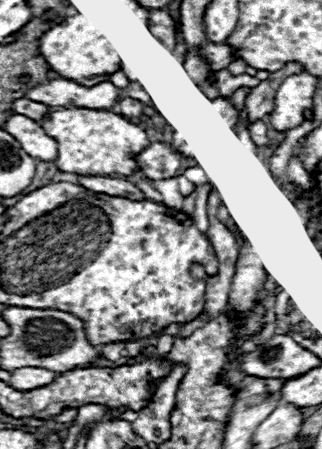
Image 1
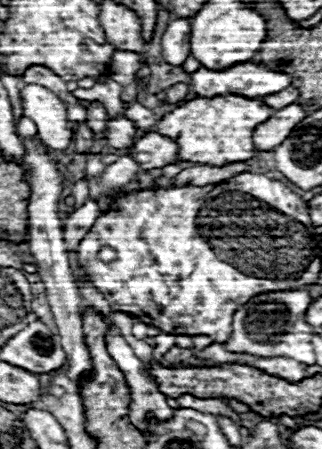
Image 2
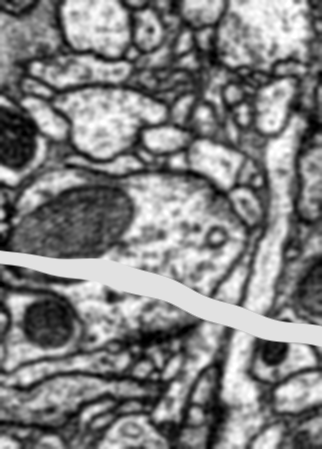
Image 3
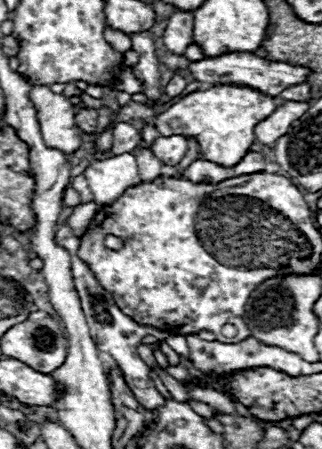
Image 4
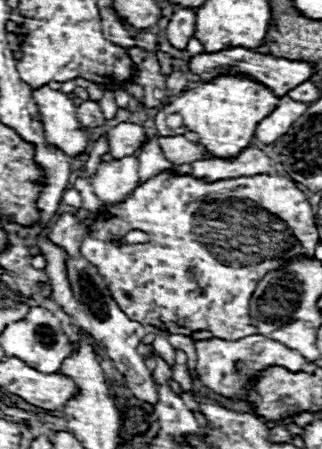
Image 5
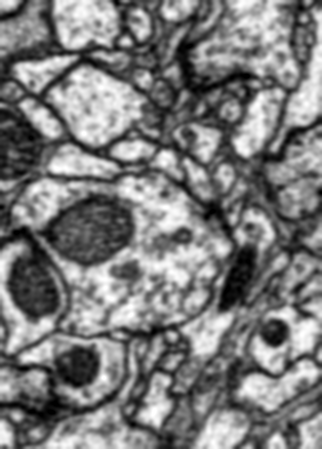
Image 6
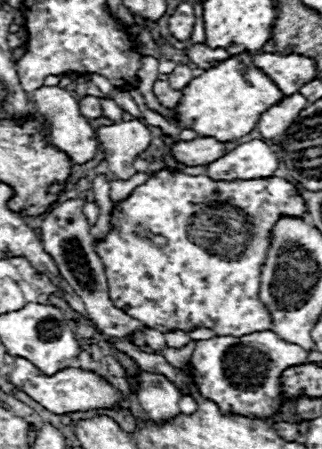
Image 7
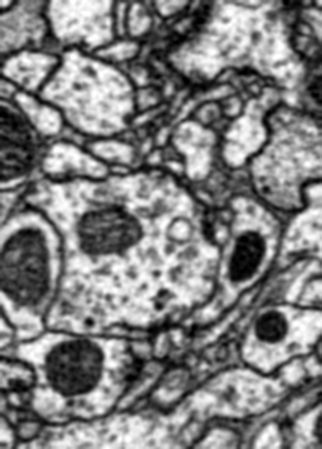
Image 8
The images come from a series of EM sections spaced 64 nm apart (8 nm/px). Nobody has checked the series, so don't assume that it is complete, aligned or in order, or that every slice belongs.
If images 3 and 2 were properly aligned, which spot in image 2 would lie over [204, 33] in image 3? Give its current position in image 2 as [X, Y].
[123, 50]

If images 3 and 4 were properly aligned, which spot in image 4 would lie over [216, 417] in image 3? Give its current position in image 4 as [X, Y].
[100, 402]

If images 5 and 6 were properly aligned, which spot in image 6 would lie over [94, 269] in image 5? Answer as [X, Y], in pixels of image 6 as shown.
[227, 269]

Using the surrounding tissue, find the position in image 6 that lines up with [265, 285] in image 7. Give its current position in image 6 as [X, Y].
[56, 285]

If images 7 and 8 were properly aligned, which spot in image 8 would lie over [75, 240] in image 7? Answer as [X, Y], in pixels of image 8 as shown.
[246, 240]

